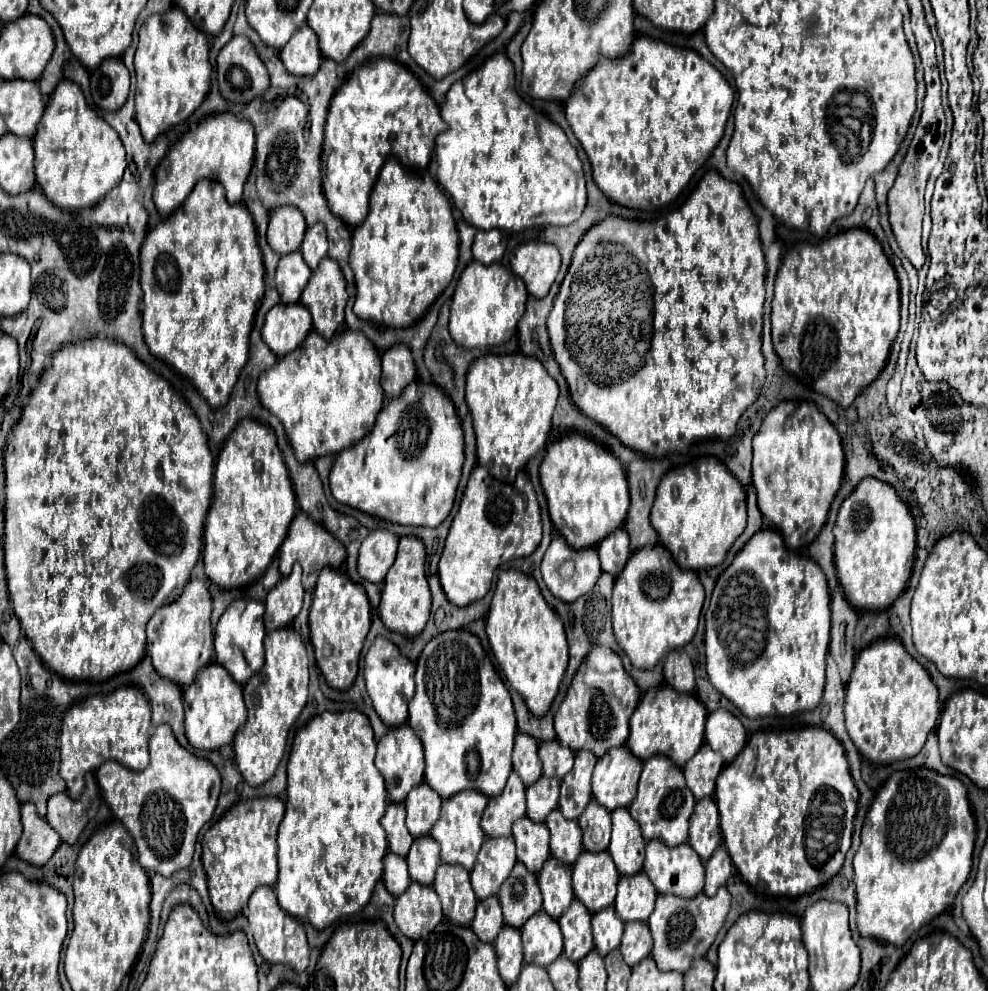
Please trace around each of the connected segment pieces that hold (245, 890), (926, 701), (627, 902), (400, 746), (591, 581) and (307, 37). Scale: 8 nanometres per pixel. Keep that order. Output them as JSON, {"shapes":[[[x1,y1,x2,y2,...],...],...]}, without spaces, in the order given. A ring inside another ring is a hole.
{"shapes":[[[264,796,254,800,244,800,234,804,206,834,202,840,202,862,208,876,210,900,216,914,224,920,230,920,238,912,242,912,248,904,250,894,262,886,274,886,278,878,276,864,276,832,278,824,284,816,284,800,276,796],[220,836,224,840,224,852,212,854,208,848,208,840]],[[880,638,866,646,858,658,846,686,846,730,860,754,876,764,906,760,916,756,928,732,940,718,938,688,930,674,906,652,896,638]],[[638,872,620,878,614,908,624,922,632,920,646,922,654,910,654,900,656,900,656,888,652,886,648,874]],[[394,726,390,728,376,746,376,768,386,780,388,798,392,802,404,802,408,790,412,790,416,784,424,780,424,746,420,746,420,738,416,738,416,732,408,726]],[[560,534,552,536,552,542,544,554,544,560,540,564,544,582,548,586,548,590,564,600,564,602,574,602,576,598,580,598,582,594,590,592,596,584,596,580,600,578,602,570,600,570,600,562,598,562,598,554,596,548,582,548,582,550,574,550,566,544,566,540]],[[308,24,300,26,300,30,296,30,296,34,292,34,288,44,280,50,280,58,290,74,314,76,322,62,314,30]]]}

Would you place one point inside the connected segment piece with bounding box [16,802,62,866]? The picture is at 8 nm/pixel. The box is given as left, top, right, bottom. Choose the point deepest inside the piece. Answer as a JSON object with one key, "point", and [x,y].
{"point":[39,841]}

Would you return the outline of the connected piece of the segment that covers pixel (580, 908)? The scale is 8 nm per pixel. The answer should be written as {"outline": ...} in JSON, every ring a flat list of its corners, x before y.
{"outline":[[574,900,568,910,558,918,564,934,564,956,572,962,580,962,592,948,592,914,580,900]]}

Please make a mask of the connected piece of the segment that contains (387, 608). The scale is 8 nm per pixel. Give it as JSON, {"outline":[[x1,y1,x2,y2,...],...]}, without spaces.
{"outline":[[402,536,398,540,396,562,388,570,382,584,380,618,392,632,400,632,408,638,420,634,430,616,430,588,428,588,424,564,426,564,426,554,422,540,416,536]]}

